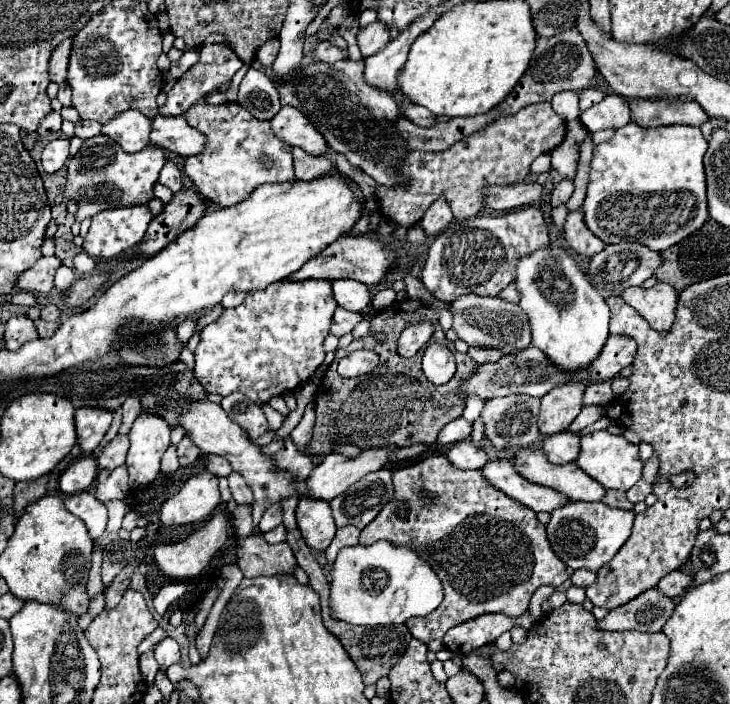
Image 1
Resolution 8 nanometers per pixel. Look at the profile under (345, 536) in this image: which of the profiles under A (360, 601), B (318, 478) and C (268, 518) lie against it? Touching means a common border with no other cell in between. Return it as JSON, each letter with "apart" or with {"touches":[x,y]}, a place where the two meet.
{"A":{"touches":[342,548]},"B":"apart","C":"apart"}

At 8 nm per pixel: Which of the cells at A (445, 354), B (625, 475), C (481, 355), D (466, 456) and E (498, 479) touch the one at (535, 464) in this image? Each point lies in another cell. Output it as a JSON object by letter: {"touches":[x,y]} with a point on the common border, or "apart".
{"A":"apart","B":{"touches":[590,476]},"C":"apart","D":"apart","E":{"touches":[536,483]}}

